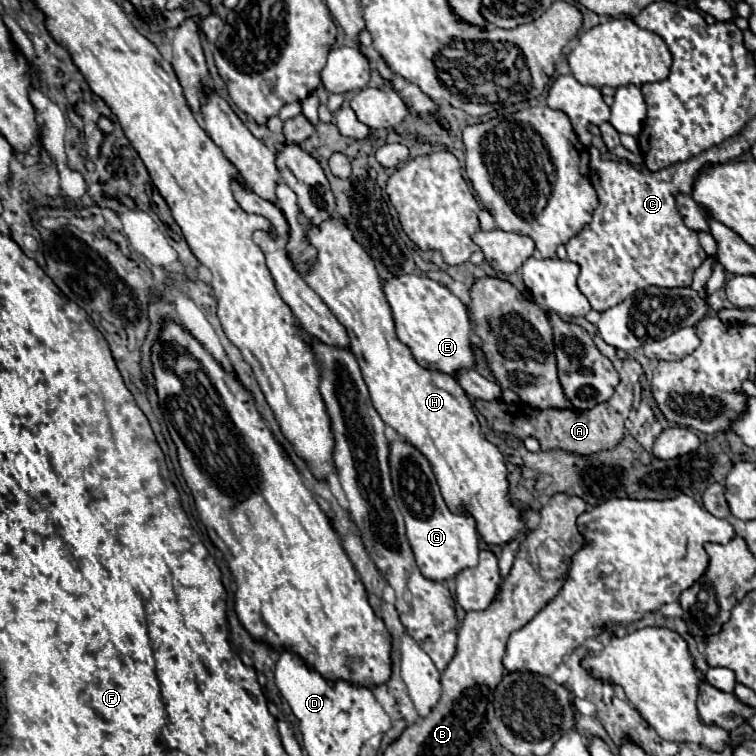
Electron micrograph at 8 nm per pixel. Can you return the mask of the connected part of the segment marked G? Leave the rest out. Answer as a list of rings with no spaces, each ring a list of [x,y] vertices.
[[[404,439],[394,441],[390,443],[390,471],[396,503],[406,521],[406,537],[412,545],[422,575],[442,583],[448,579],[456,579],[464,569],[476,567],[480,553],[476,523],[468,515],[450,513],[450,509],[444,505],[426,457],[418,449],[412,449],[412,445],[408,445]]]

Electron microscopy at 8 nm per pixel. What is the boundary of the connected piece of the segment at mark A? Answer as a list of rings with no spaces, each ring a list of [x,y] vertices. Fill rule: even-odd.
[[[612,399],[610,403],[600,403],[594,409],[588,411],[578,411],[578,409],[532,409],[530,405],[524,403],[504,403],[504,401],[474,401],[474,407],[486,417],[488,425],[496,431],[514,435],[518,439],[526,439],[528,435],[534,435],[540,441],[542,451],[550,449],[562,449],[572,455],[594,455],[600,451],[614,449],[624,433],[624,417],[620,415],[618,407],[628,407],[630,405],[620,405],[620,403],[630,403],[630,399]]]

